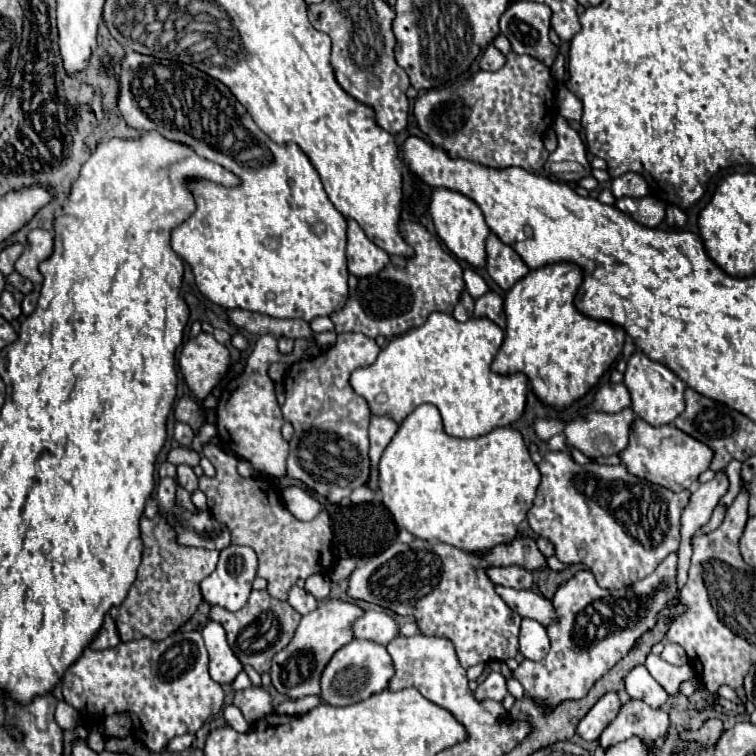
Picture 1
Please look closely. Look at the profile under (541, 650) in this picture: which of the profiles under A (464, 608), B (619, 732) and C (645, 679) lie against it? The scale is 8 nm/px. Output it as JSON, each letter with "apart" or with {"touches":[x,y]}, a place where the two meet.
{"A":{"touches":[518,635]},"B":"apart","C":"apart"}

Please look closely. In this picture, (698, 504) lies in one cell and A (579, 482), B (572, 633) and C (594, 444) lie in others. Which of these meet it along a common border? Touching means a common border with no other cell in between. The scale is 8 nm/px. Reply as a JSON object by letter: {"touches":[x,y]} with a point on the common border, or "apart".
{"A":{"touches":[680,520]},"B":{"touches":[675,572]},"C":"apart"}

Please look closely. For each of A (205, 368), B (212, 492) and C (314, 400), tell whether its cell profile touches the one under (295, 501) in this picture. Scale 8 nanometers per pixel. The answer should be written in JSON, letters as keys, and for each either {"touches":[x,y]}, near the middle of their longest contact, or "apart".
{"A":"apart","B":{"touches":[292,513]},"C":{"touches":[305,487]}}

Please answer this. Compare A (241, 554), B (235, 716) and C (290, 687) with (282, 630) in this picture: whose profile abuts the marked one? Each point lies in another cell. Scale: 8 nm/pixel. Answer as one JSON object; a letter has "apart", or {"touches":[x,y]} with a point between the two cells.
{"A":{"touches":[233,610]},"B":"apart","C":{"touches":[286,645]}}

